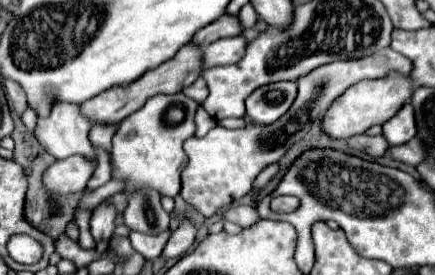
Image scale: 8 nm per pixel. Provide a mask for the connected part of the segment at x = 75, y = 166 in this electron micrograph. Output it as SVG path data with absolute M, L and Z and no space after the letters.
M71 156L65 160L57 160L43 174L43 188L47 194L73 194L85 190L91 174L95 170L95 162L83 156Z

